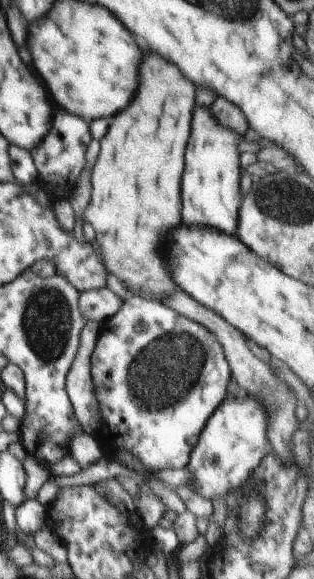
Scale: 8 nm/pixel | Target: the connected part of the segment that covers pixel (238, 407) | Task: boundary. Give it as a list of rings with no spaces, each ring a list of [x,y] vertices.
[[[248,394],[225,397],[204,424],[193,452],[189,455],[186,470],[192,476],[194,490],[208,501],[216,496],[237,491],[258,467],[268,451],[266,439],[266,416],[262,404]]]

